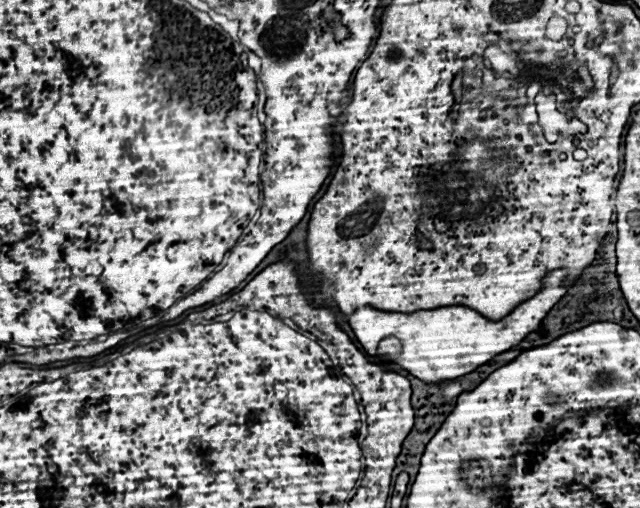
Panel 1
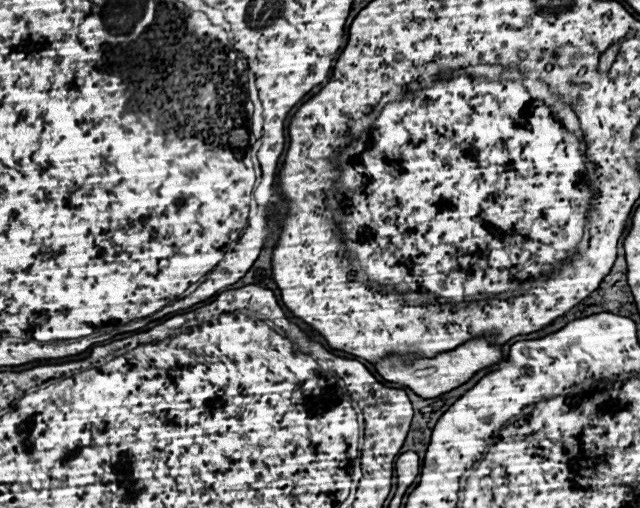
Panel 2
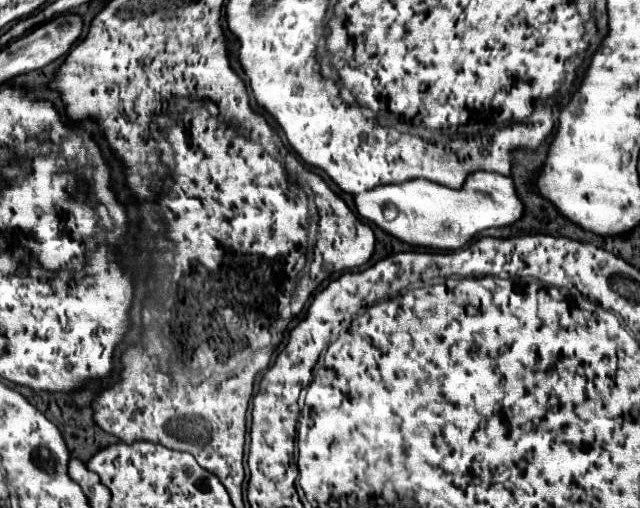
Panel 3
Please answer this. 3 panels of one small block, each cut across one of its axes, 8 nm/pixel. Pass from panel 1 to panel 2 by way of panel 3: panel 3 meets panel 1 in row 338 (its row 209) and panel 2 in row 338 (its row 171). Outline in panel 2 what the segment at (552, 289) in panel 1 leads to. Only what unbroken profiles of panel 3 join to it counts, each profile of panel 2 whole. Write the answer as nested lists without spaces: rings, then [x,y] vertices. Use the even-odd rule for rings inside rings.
[[[478,338],[478,340],[466,342],[464,346],[458,346],[456,350],[438,354],[434,358],[418,358],[410,364],[406,364],[398,356],[384,358],[384,360],[376,362],[376,370],[384,380],[402,384],[402,386],[410,388],[412,392],[416,392],[420,398],[436,398],[436,396],[442,396],[442,394],[454,390],[456,386],[468,382],[478,370],[482,370],[486,366],[492,366],[492,364],[498,364],[500,358],[502,358],[500,346],[492,346],[488,340]]]

